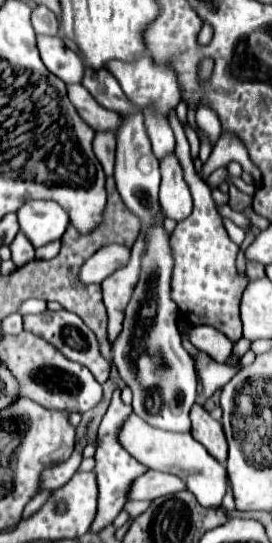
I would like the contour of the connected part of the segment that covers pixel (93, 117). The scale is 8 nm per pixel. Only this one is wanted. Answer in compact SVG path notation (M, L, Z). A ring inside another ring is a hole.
M68 85L68 97L72 105L76 105L76 111L80 117L96 131L116 131L120 125L120 115L112 113L110 109L104 109L98 105L92 95L82 85Z

